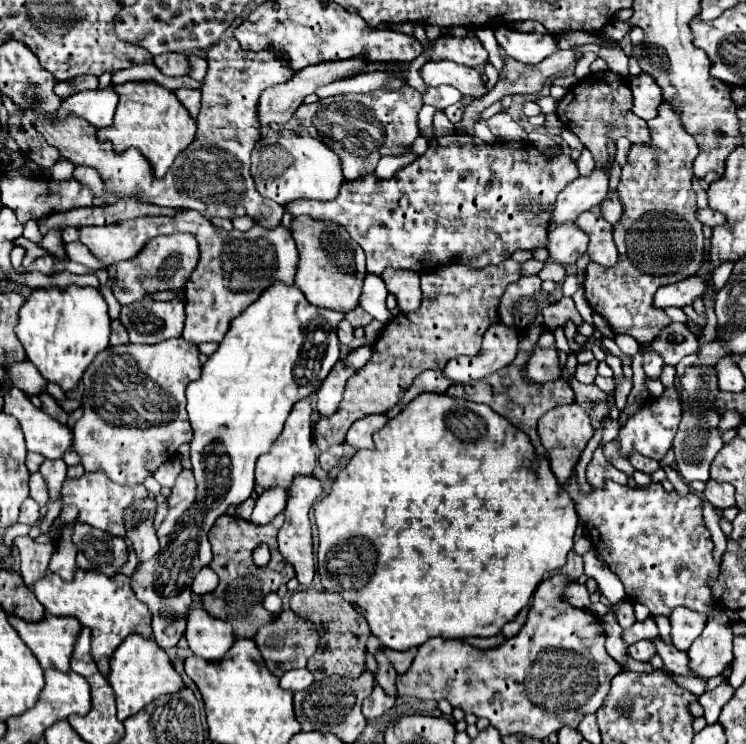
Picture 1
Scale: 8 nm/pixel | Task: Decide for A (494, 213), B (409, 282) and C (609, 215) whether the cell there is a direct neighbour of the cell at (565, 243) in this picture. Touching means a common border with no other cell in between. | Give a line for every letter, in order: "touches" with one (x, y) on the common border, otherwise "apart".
A: touches (548, 236)
B: apart
C: apart

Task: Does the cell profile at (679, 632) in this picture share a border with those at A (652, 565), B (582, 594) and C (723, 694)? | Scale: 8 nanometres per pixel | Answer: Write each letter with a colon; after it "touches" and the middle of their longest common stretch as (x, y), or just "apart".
A: touches (690, 609)
B: apart
C: apart

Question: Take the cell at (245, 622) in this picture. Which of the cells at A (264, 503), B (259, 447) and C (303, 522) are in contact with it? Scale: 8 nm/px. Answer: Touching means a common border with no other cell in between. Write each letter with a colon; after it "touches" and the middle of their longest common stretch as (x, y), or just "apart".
A: touches (267, 522)
B: touches (209, 540)
C: touches (278, 547)

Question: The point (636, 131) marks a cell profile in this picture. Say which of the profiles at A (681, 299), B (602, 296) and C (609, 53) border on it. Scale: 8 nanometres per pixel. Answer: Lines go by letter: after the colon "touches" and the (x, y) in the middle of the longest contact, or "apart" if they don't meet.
A: apart
B: touches (649, 135)
C: touches (615, 72)

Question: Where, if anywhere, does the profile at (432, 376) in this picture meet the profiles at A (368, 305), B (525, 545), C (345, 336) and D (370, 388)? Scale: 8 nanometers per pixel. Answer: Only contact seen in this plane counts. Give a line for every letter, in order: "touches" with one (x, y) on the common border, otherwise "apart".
A: apart
B: touches (416, 397)
C: apart
D: touches (411, 385)

